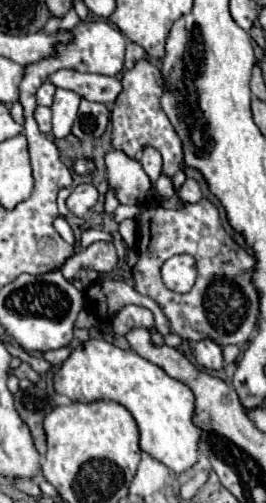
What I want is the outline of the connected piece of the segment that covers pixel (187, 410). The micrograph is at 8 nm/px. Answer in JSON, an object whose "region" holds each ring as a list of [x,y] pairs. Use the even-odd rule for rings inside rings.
{"region":[[[93,336],[85,340],[85,344],[73,348],[71,356],[55,372],[53,386],[57,394],[63,394],[73,402],[115,400],[123,404],[139,426],[141,450],[163,462],[171,472],[181,474],[195,464],[201,432],[191,422],[195,402],[193,392],[137,352],[121,350],[105,338]]]}

